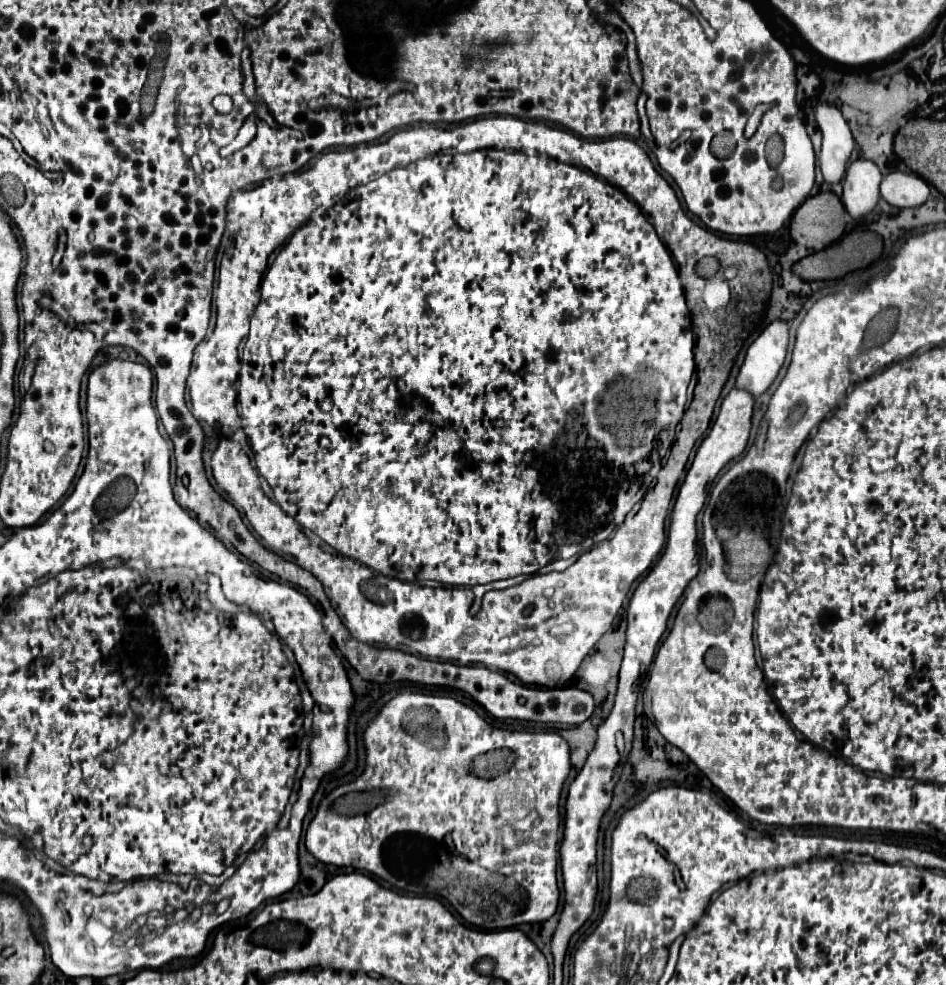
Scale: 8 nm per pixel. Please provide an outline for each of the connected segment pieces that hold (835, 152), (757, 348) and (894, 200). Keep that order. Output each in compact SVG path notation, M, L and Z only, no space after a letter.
M816 101L814 117L818 129L822 131L822 151L820 151L820 169L828 183L838 183L850 161L854 147L852 131L842 117L842 111L836 105L826 101Z
M776 319L748 347L744 365L736 379L736 387L750 391L754 397L762 395L772 385L780 367L784 365L786 351L788 351L788 323Z
M892 171L882 179L880 195L894 207L918 207L928 199L930 187L914 173Z

